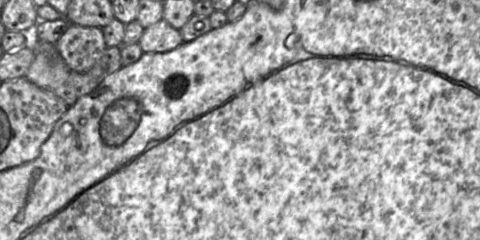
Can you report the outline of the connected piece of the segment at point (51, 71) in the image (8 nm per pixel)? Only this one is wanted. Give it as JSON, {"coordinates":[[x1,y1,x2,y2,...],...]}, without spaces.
{"coordinates":[[107,47,87,72,76,72,70,69,53,48,52,52,37,52,35,58,26,72,26,79,40,88,53,92,65,101,68,106,73,105,79,98,93,91,107,76,122,67,120,47]]}

